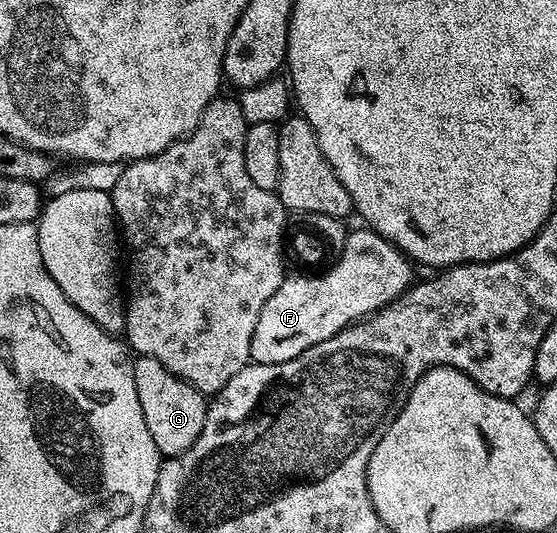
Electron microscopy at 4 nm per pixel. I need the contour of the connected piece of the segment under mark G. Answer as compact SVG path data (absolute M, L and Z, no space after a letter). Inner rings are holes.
M138 356L133 362L133 385L137 385L137 401L141 401L141 413L145 413L145 425L157 445L160 456L170 457L185 453L201 429L205 429L208 400L193 385L181 377L169 373L161 361L153 357Z

